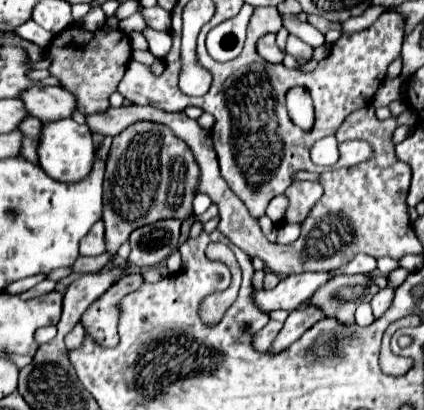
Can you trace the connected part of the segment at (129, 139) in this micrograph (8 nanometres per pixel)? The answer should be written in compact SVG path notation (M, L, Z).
M140 121L126 127L114 137L110 155L106 161L104 177L104 225L106 225L106 249L116 255L128 235L160 219L186 219L192 215L192 191L196 189L198 167L182 139L178 139L168 127L160 123Z

